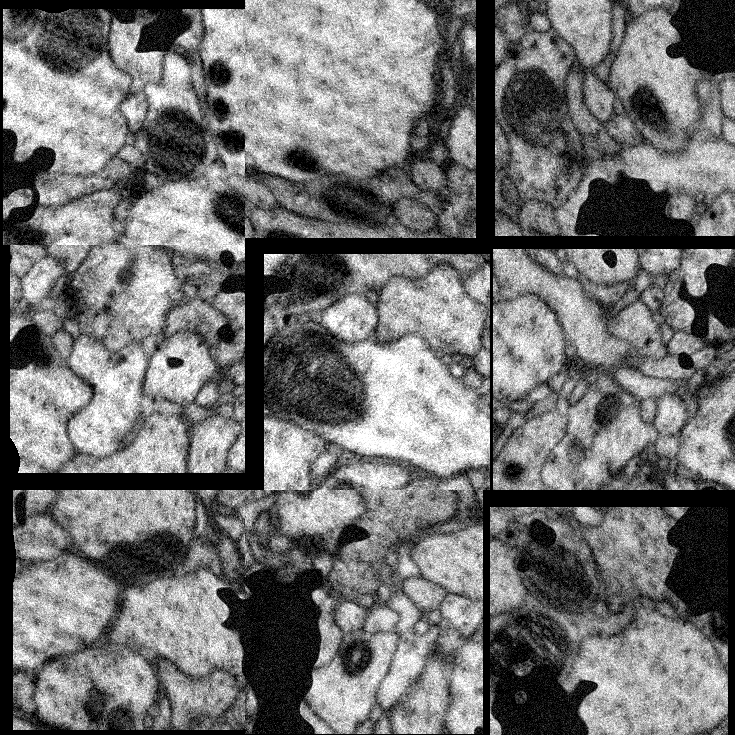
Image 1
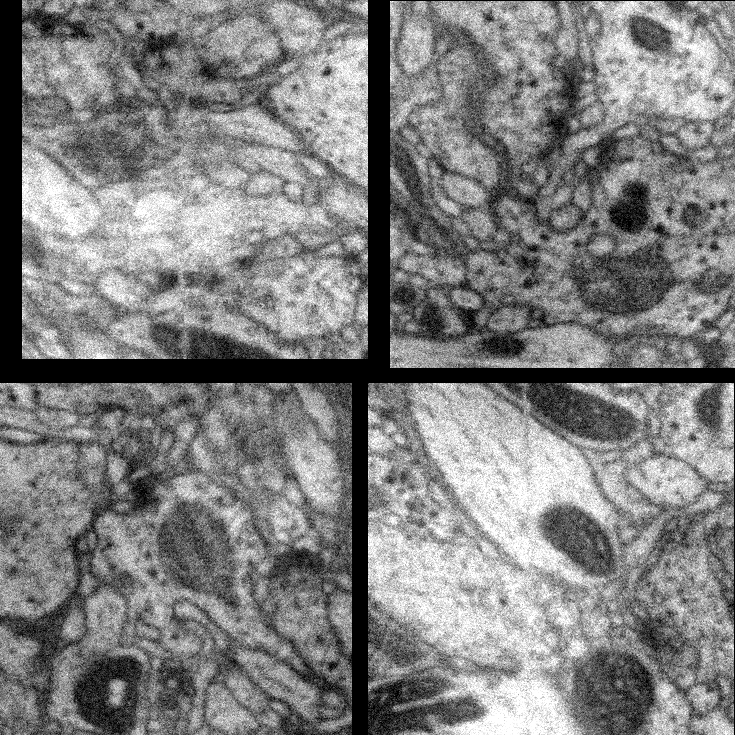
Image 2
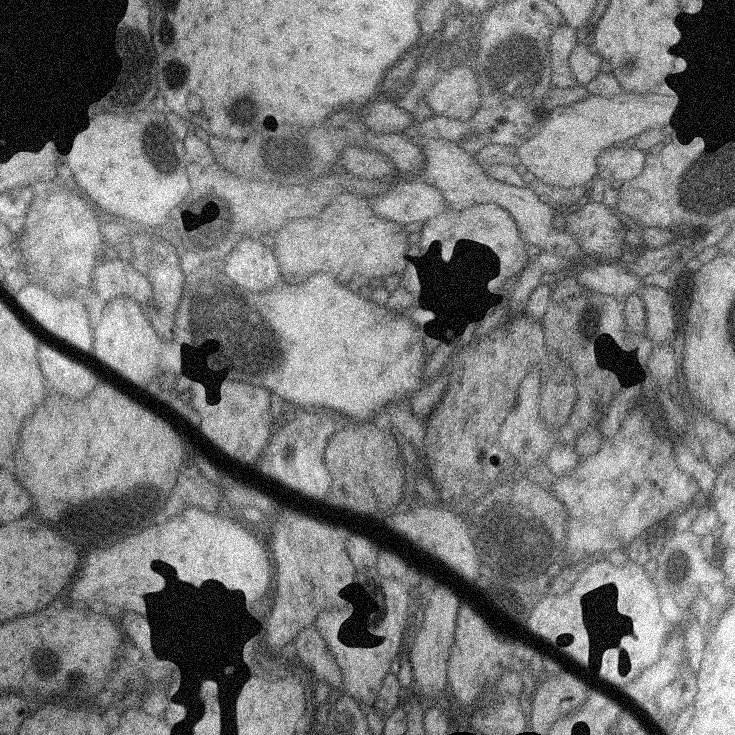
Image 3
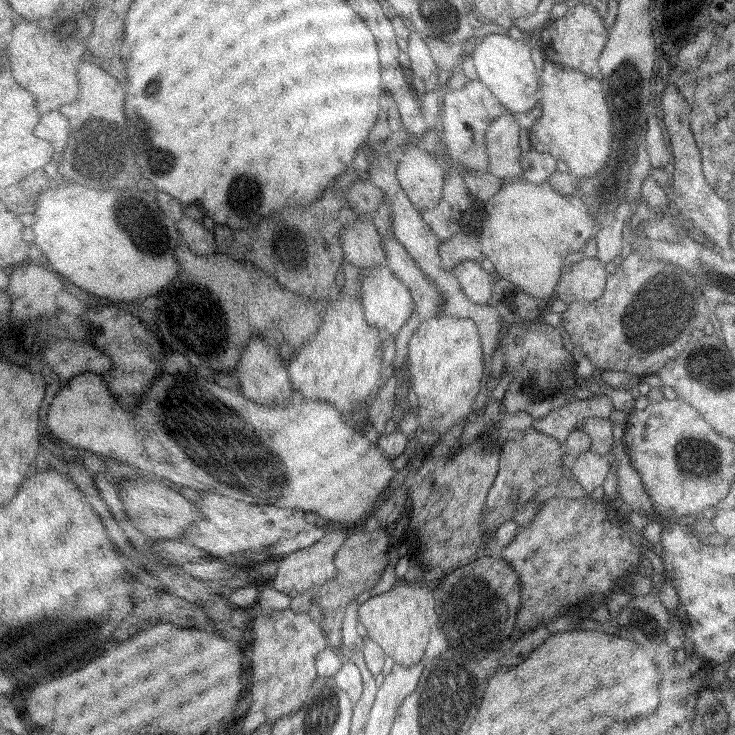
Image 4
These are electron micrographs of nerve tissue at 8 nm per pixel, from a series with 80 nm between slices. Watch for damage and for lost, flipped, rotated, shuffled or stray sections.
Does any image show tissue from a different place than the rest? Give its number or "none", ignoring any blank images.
2

